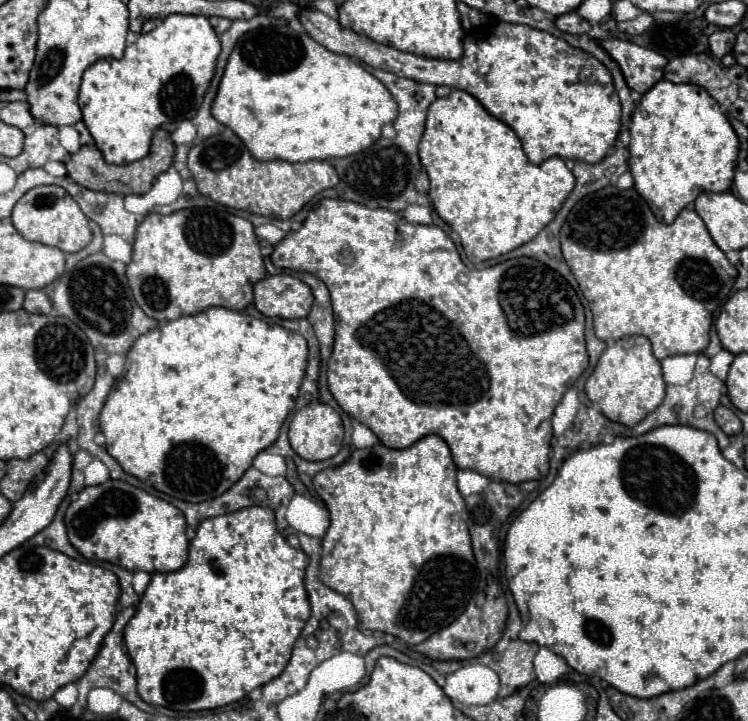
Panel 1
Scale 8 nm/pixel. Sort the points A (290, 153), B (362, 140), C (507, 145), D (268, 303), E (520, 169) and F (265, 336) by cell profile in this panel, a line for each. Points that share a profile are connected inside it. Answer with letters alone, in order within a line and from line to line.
A B
C E
D
F

